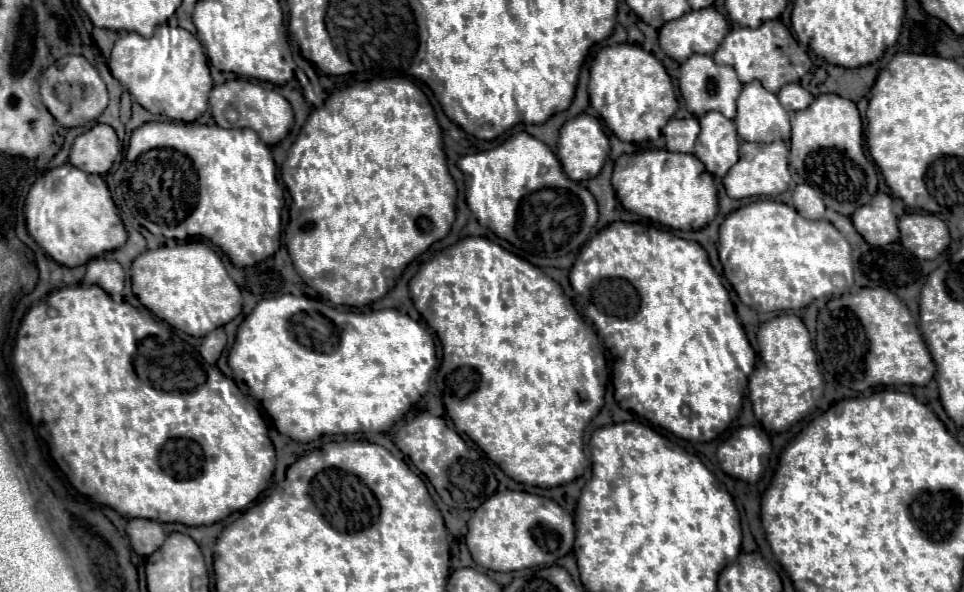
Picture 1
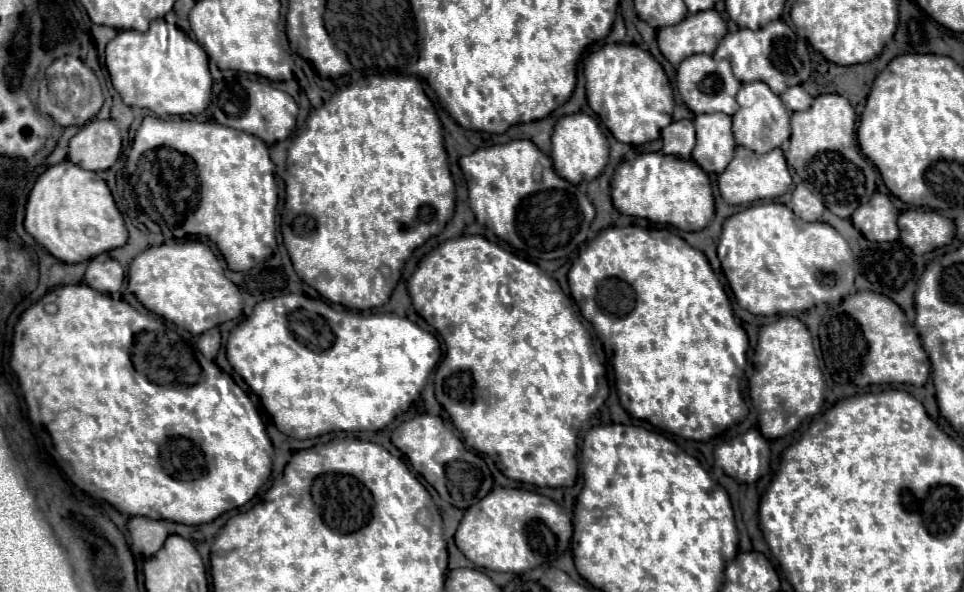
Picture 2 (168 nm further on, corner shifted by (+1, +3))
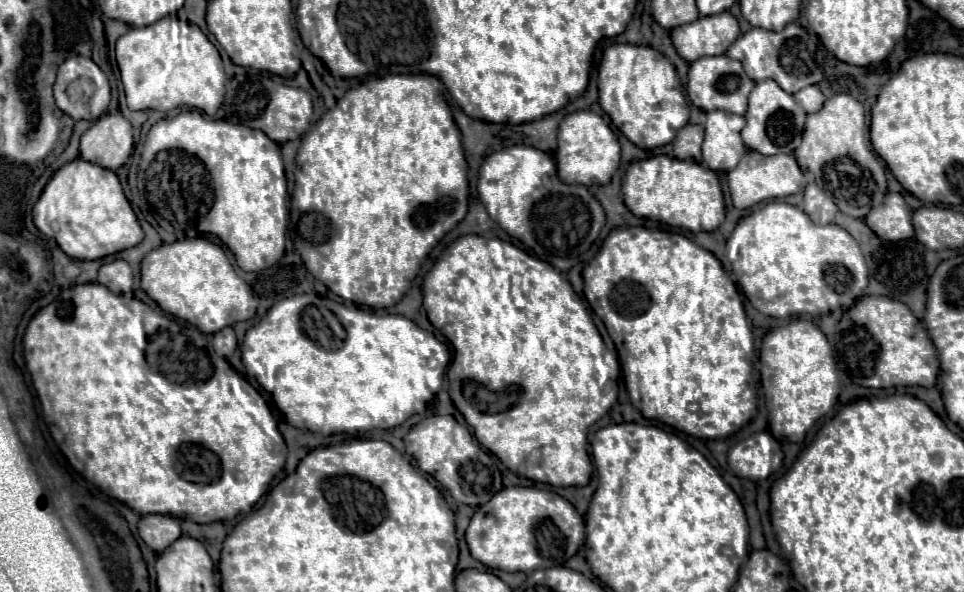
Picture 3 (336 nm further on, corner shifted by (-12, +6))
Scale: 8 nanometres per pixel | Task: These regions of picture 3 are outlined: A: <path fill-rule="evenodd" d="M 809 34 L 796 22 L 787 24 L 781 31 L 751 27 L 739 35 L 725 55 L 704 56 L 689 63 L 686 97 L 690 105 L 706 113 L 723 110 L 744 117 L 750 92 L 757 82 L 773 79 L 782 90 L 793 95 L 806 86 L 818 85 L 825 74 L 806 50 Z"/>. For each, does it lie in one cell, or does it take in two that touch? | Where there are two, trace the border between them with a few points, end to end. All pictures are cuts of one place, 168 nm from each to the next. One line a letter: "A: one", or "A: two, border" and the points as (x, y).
A: two, border (724, 55), (737, 59), (745, 73), (755, 82)

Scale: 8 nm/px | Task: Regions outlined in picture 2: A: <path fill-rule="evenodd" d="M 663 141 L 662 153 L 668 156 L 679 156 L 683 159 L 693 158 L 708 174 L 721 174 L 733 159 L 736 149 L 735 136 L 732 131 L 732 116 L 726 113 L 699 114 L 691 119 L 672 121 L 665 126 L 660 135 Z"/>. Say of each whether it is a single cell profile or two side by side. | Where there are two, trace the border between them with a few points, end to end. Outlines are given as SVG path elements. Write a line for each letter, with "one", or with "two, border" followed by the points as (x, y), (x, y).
A: two, border (694, 120), (695, 143), (691, 151), (692, 157)

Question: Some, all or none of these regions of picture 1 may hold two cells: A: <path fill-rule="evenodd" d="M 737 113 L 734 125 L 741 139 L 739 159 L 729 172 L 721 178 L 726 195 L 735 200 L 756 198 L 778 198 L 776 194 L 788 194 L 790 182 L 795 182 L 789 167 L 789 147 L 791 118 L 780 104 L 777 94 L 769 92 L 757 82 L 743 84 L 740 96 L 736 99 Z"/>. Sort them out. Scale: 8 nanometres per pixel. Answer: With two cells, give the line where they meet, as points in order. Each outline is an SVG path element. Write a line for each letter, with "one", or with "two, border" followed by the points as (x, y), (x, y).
A: two, border (741, 141), (773, 142), (780, 139), (787, 144)

